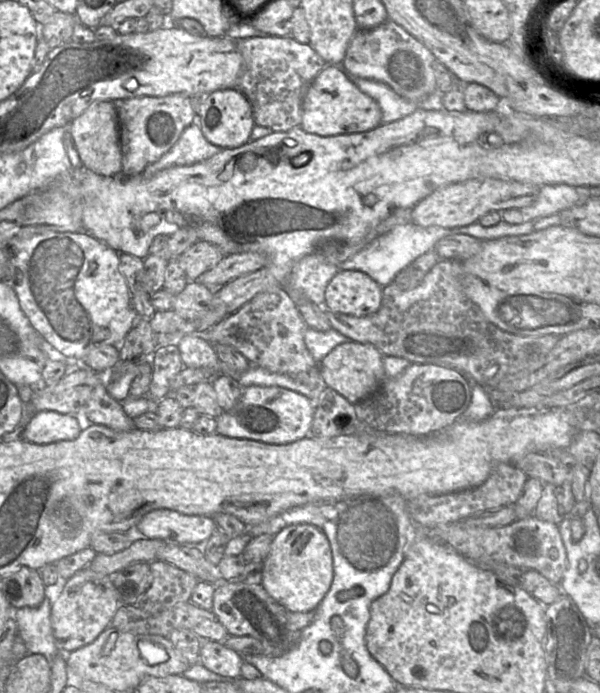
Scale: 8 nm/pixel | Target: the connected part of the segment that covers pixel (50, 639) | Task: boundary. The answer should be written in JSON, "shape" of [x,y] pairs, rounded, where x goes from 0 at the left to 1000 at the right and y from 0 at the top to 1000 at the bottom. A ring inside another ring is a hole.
{"shape":[[[73,863],[65,874],[27,879],[20,889],[28,900],[28,916],[38,924],[47,944],[70,944],[82,954],[100,942],[85,906],[88,872]]]}

